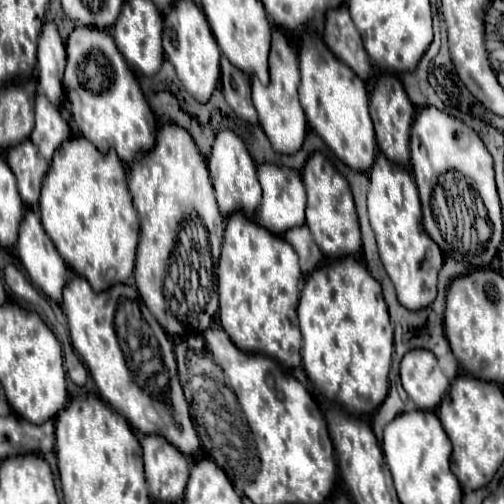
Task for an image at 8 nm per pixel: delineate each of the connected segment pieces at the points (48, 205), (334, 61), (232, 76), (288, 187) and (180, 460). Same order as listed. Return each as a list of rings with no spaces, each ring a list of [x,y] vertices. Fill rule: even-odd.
[[[85,137],[63,141],[63,145],[53,155],[47,177],[43,179],[39,217],[59,255],[77,275],[85,277],[97,293],[131,279],[139,239],[139,219],[127,189],[127,171],[119,157],[115,157],[115,153],[99,153],[95,145],[91,145],[91,141],[87,141]]]
[[[305,31],[301,37],[298,51],[301,83],[299,85],[299,101],[305,111],[309,127],[325,141],[325,145],[333,151],[333,155],[351,167],[353,171],[367,173],[375,163],[377,141],[369,115],[369,95],[365,83],[343,65],[311,31]]]
[[[225,57],[221,59],[221,93],[229,107],[247,123],[257,125],[257,111],[251,103],[251,81]]]
[[[269,163],[261,165],[257,169],[257,175],[259,175],[261,189],[263,189],[263,199],[261,199],[259,213],[257,213],[259,225],[275,235],[283,235],[293,227],[301,227],[305,223],[305,205],[307,205],[305,185],[303,185],[301,175],[295,171],[277,167],[277,165],[269,165]]]
[[[141,437],[145,479],[149,491],[159,503],[181,503],[183,485],[187,485],[189,463],[169,441],[163,437]]]

